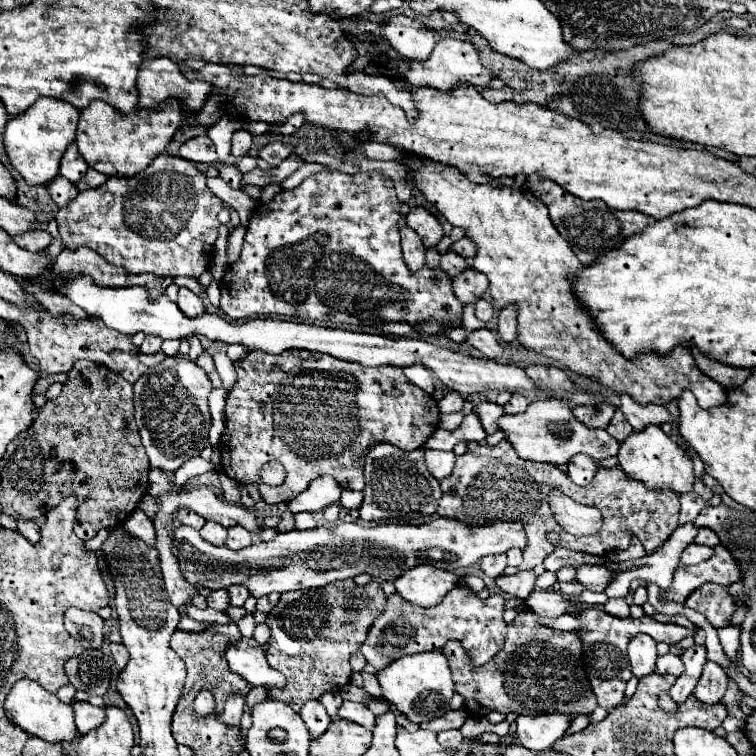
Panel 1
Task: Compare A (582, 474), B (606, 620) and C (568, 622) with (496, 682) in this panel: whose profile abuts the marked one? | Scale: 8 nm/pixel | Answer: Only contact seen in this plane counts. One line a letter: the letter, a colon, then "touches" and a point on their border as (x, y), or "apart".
A: apart
B: touches (585, 668)
C: touches (554, 627)

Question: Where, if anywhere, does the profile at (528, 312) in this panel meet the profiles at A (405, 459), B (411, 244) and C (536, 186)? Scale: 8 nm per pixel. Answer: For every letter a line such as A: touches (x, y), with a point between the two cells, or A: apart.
A: apart
B: apart
C: touches (553, 224)

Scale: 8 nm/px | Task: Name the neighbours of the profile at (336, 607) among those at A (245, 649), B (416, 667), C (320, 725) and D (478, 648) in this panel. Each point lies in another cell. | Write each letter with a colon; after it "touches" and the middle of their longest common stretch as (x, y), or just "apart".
A: touches (277, 670)
B: apart
C: touches (305, 702)
D: touches (372, 623)

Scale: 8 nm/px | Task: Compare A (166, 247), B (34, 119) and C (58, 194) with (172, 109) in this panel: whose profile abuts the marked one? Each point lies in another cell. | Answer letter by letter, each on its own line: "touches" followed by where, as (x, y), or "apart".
A: touches (140, 172)
B: touches (76, 126)
C: apart

